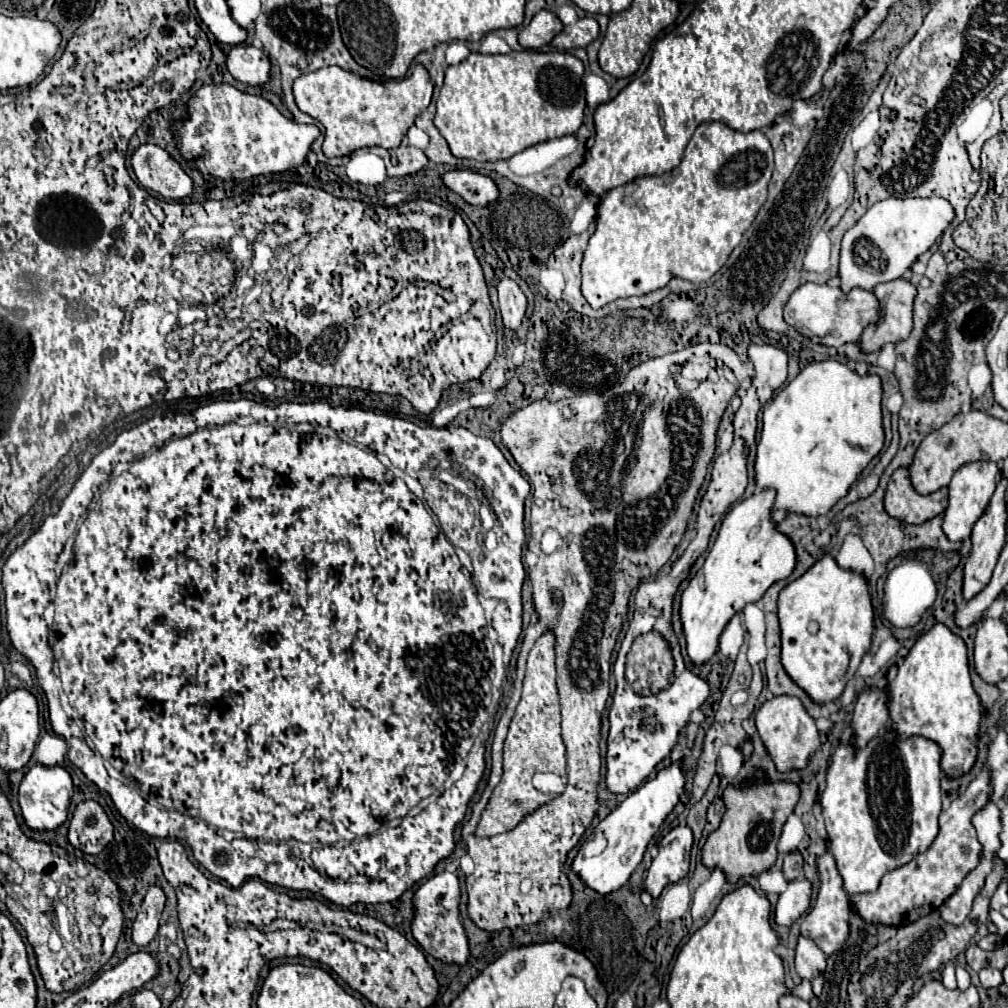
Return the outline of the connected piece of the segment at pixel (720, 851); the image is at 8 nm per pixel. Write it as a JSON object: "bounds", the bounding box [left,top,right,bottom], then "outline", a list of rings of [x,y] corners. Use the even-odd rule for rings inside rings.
{"bounds":[703,769,799,883],"outline":[[[757,769],[751,781],[743,781],[741,785],[729,783],[723,791],[725,813],[721,825],[707,835],[703,845],[703,863],[709,869],[723,869],[731,883],[737,883],[745,875],[759,875],[769,869],[777,859],[777,841],[789,813],[793,813],[799,801],[799,793],[797,783],[769,781],[767,773]]]}

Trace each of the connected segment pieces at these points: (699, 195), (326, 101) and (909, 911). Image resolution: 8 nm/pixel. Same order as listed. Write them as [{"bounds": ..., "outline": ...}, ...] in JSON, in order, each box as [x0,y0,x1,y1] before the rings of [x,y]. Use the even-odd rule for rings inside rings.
[{"bounds":[581,123,773,309],"outline":[[[701,123],[681,163],[663,175],[637,177],[631,183],[611,189],[599,203],[597,229],[585,249],[581,273],[581,291],[593,309],[631,295],[647,295],[665,287],[671,277],[681,277],[693,283],[711,279],[739,245],[743,233],[753,223],[757,211],[767,199],[767,185],[773,173],[773,149],[761,131],[741,133],[725,123]]]},{"bounds":[293,63,433,157],"outline":[[[421,63],[415,65],[409,77],[385,81],[371,81],[333,65],[299,77],[293,83],[293,95],[297,107],[325,127],[323,153],[327,157],[343,157],[361,147],[397,147],[407,129],[423,109],[427,109],[433,95],[433,83]]]},{"bounds":[849,769,991,925],"outline":[[[983,769],[979,777],[975,777],[965,793],[961,793],[957,799],[951,801],[951,805],[941,811],[939,815],[939,835],[931,843],[931,847],[925,853],[919,853],[913,857],[907,865],[887,873],[879,889],[873,893],[861,893],[861,895],[849,895],[851,909],[859,913],[865,921],[871,923],[883,923],[883,925],[909,925],[915,923],[919,917],[925,917],[933,909],[937,909],[963,881],[963,877],[975,869],[981,857],[981,845],[977,841],[975,829],[971,825],[971,815],[977,813],[987,805],[991,793],[989,785],[989,771]]]}]

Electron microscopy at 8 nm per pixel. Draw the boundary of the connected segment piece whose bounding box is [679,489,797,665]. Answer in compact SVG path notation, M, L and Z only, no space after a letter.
M765 489L733 505L721 523L717 541L703 567L691 577L687 589L681 593L679 617L691 665L705 665L715 655L719 637L729 619L747 603L759 601L775 581L787 579L795 569L797 555L793 543L771 523L773 501L775 491Z

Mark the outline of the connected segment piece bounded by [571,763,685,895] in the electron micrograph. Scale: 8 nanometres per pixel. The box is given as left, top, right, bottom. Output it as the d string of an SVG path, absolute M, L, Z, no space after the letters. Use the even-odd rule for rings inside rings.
M671 763L667 769L659 771L655 779L649 779L637 791L629 793L627 799L593 829L593 833L579 847L571 869L581 877L581 881L589 889L595 889L599 895L607 895L615 889L621 889L641 863L645 847L655 835L655 831L679 803L683 787L685 773L681 763Z

